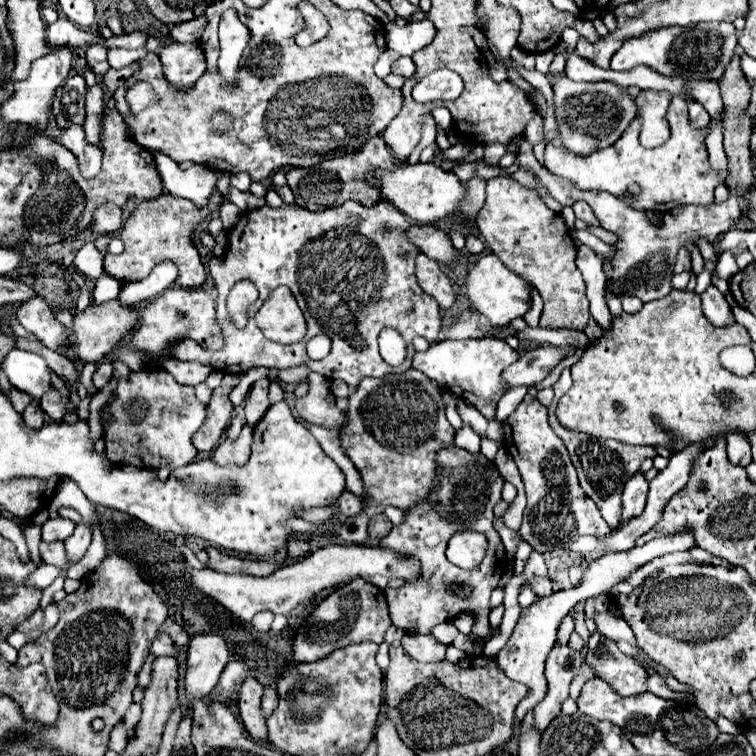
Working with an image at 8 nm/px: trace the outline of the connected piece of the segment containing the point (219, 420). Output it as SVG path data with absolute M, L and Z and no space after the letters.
M227 374L219 388L213 390L211 402L207 404L207 416L201 428L193 434L193 446L199 452L211 452L219 446L219 438L225 434L231 418L235 416L235 408L229 400L231 388L237 384L237 378Z

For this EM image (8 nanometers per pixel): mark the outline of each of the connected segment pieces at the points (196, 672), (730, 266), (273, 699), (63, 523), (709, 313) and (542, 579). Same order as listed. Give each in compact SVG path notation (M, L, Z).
M195 636L187 650L185 670L185 706L191 708L193 700L205 698L217 684L221 670L229 662L229 650L221 636Z
M723 252L719 262L717 262L717 268L715 268L715 276L723 278L723 280L731 280L731 276L735 276L739 272L739 266L735 262L735 256L733 252Z
M265 686L265 690L263 690L263 702L261 702L261 712L263 712L263 716L269 718L275 708L277 708L277 692L275 692L275 688Z
M49 518L43 524L43 540L45 542L55 542L55 540L65 540L73 534L75 530L75 522L71 522L69 518Z
M713 284L701 294L701 302L703 302L703 314L707 316L707 320L713 326L735 324L733 314L731 314L731 306L727 304L725 296Z
M535 576L535 578L529 580L529 584L531 584L533 592L537 592L539 596L547 596L547 594L553 592L551 590L551 580L547 576Z

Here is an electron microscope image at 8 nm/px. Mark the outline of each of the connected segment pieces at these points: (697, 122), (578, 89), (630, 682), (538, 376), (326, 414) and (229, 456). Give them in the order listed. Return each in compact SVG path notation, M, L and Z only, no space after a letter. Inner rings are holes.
M693 102L693 104L689 104L689 122L691 122L693 128L697 128L697 130L707 130L711 118L709 118L707 110L705 110L699 102Z
M565 72L551 76L551 86L561 146L575 156L589 156L615 144L635 120L635 102L621 86L611 82L573 82Z
M599 632L589 638L587 662L621 696L637 696L647 690L647 670Z
M545 346L525 350L521 358L501 374L505 388L511 390L515 386L537 386L551 372L551 368L557 366L561 358L565 358L565 350L567 348L555 350Z
M311 372L307 378L309 391L305 398L297 400L295 410L305 422L321 424L321 426L343 426L345 422L345 412L339 408L329 408L325 396L329 392L329 380L325 380L321 374Z
M243 426L239 438L235 442L225 440L219 446L219 452L213 454L213 462L219 466L227 464L247 464L251 456L251 444L253 444L253 430L249 426Z

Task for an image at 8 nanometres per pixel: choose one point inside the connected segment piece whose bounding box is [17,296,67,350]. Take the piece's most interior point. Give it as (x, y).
(34, 315)

